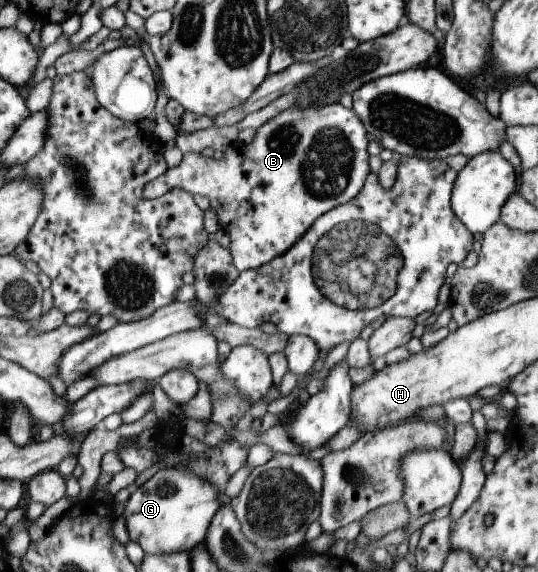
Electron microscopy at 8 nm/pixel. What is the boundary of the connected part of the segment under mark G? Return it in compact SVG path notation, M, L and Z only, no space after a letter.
M160 469L129 496L122 515L129 540L138 543L148 555L181 552L191 555L205 540L212 518L220 510L219 491L214 484L196 476L192 470Z

